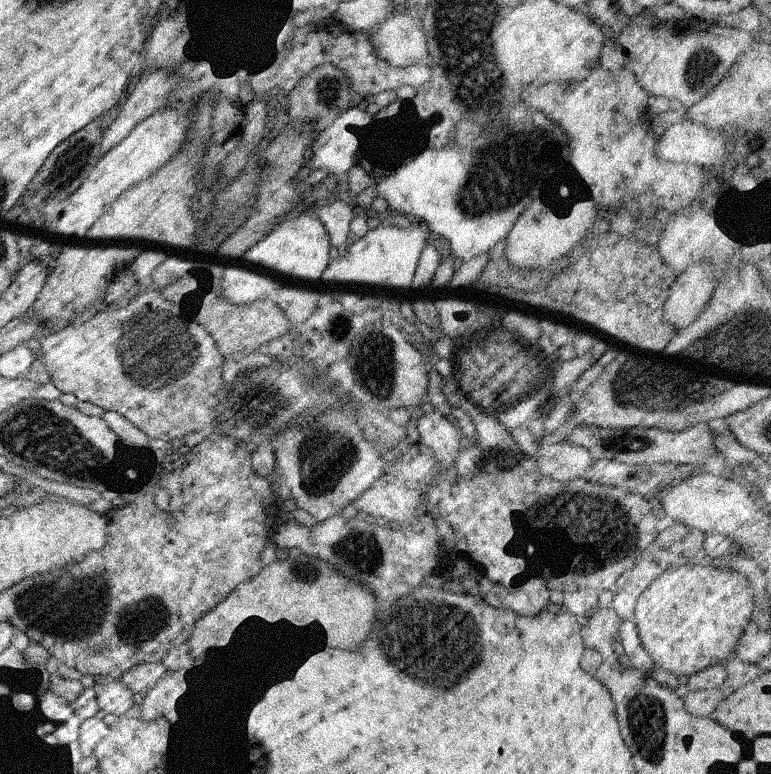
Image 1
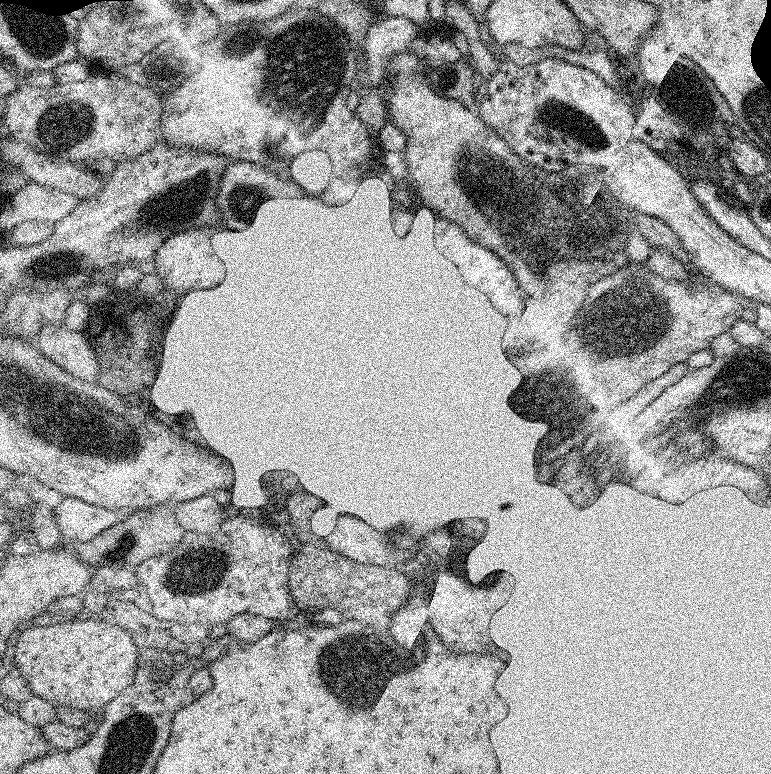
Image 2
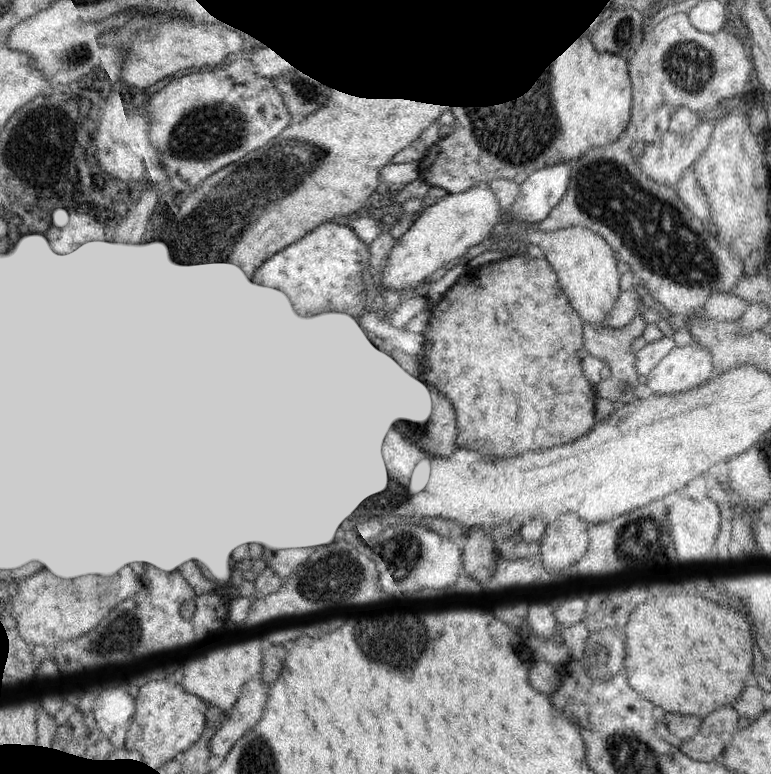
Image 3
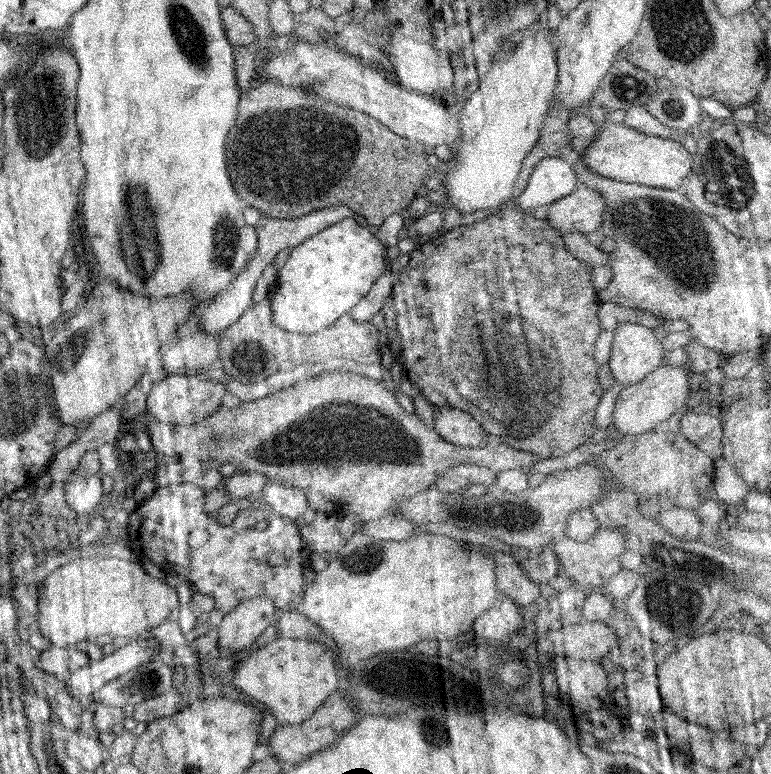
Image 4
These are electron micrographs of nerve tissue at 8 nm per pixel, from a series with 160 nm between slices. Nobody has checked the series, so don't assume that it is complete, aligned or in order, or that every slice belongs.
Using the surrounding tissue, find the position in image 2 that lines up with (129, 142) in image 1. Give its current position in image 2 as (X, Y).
(614, 110)

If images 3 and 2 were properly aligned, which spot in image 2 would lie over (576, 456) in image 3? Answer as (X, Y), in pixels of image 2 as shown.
(197, 458)

